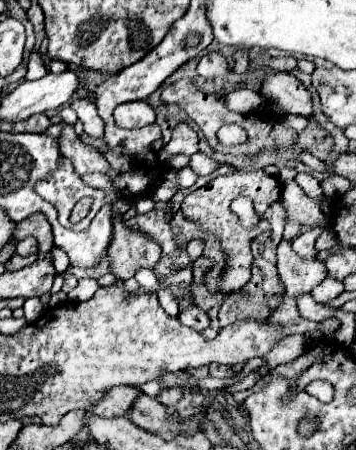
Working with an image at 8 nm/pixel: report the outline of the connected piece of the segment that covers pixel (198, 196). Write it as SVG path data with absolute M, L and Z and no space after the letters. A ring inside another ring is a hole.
M237 171L233 175L225 175L225 177L217 177L213 179L207 187L201 187L193 193L189 193L185 197L185 201L181 203L181 213L185 213L187 219L191 221L197 221L197 223L203 223L205 229L209 229L213 235L219 237L221 241L221 247L223 251L227 253L229 261L227 261L227 269L223 273L223 279L219 281L219 287L223 293L229 293L229 291L237 291L239 287L243 287L251 273L249 273L249 267L251 267L251 261L253 261L253 255L251 255L251 249L249 249L249 243L251 239L255 239L259 233L265 233L265 231L271 231L269 227L269 221L263 219L263 213L265 209L277 201L281 197L281 181L277 177L271 177L267 175L265 171ZM237 195L247 195L253 199L253 209L255 213L261 217L259 223L253 227L253 229L245 229L239 225L239 217L235 213L231 213L229 209L229 203L231 199L235 199Z

